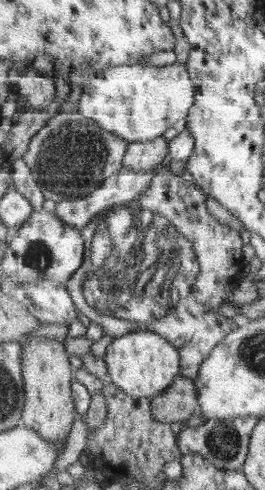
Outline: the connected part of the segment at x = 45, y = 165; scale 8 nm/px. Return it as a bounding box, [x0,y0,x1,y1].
[23,108,129,202]

